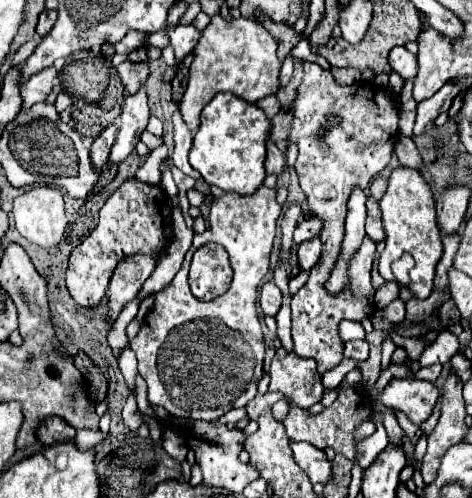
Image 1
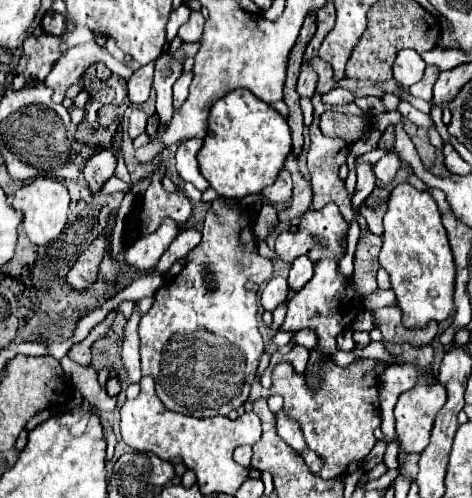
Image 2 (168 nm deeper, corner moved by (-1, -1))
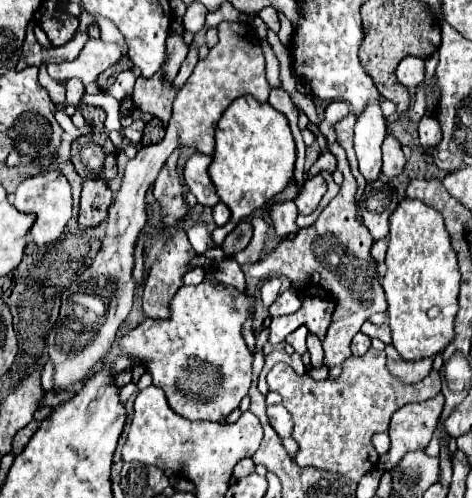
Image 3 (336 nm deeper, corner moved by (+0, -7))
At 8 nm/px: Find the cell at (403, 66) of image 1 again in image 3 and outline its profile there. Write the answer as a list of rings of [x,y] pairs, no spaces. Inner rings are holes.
[[[405,57],[397,67],[397,79],[405,87],[417,87],[425,79],[425,65],[419,57]]]

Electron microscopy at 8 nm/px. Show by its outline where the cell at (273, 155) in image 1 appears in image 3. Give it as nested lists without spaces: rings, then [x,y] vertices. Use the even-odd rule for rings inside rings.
[[[285,201],[285,203],[275,203],[271,209],[269,209],[269,217],[271,217],[271,223],[273,223],[273,229],[275,229],[275,235],[279,239],[285,239],[289,233],[295,233],[299,231],[295,219],[297,219],[297,207],[293,201]]]

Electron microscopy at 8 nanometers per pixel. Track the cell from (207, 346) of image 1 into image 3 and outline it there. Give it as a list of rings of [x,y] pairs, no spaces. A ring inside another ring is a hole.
[[[223,283],[183,285],[171,301],[171,319],[145,319],[139,327],[121,337],[125,355],[147,363],[153,375],[153,385],[165,391],[169,407],[185,419],[219,421],[239,407],[251,385],[253,355],[241,335],[241,325],[247,319],[253,297],[239,293]],[[227,377],[227,397],[217,397],[221,381]],[[207,393],[207,395],[205,395]],[[201,397],[207,397],[201,401]]]

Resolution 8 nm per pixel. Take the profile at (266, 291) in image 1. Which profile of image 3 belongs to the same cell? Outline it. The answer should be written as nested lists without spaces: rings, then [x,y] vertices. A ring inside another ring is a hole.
[[[271,277],[271,279],[267,279],[267,281],[261,285],[259,297],[261,297],[261,301],[263,301],[265,307],[269,307],[269,305],[277,299],[279,289],[281,289],[281,279],[279,279],[279,277]]]

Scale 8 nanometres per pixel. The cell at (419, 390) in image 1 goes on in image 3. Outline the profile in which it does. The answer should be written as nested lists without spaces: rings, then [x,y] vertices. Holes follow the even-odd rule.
[[[439,393],[437,397],[427,399],[423,403],[413,403],[413,405],[401,407],[401,411],[397,411],[391,417],[391,425],[389,425],[391,449],[389,449],[389,453],[379,457],[379,465],[383,469],[391,469],[397,465],[397,461],[407,451],[425,449],[439,423],[443,405],[445,405],[445,399]]]

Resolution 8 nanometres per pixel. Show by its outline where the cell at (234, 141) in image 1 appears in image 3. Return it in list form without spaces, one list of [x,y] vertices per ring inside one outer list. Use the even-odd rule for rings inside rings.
[[[239,97],[227,107],[221,121],[217,123],[215,141],[217,147],[209,175],[217,195],[231,209],[230,221],[211,233],[214,242],[222,245],[241,219],[263,207],[271,197],[281,193],[293,181],[297,153],[287,117],[275,111],[269,103],[261,105],[255,97]]]

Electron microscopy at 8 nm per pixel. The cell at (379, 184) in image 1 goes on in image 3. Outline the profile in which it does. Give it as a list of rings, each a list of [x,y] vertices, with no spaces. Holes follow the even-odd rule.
[[[387,135],[383,141],[383,173],[385,177],[397,177],[405,167],[405,155],[399,141],[393,135]]]

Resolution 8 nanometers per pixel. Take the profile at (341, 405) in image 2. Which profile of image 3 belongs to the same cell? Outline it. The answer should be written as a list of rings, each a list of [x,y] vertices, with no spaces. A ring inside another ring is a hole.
[[[369,349],[361,357],[349,357],[339,379],[331,381],[313,381],[309,375],[295,375],[295,371],[277,363],[267,373],[267,383],[271,391],[281,393],[283,407],[293,417],[293,439],[299,445],[293,461],[299,467],[317,467],[331,473],[341,473],[359,481],[369,473],[379,455],[373,449],[371,437],[375,433],[387,431],[391,415],[407,403],[419,403],[441,393],[441,377],[437,371],[431,371],[423,381],[415,385],[397,383],[389,377],[385,367],[385,353]]]

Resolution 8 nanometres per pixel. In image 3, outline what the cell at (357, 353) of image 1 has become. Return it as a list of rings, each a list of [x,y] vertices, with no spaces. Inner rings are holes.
[[[359,333],[359,335],[351,341],[351,351],[353,351],[353,355],[363,355],[369,347],[371,347],[371,339],[369,339],[367,335],[363,335],[363,333]]]

